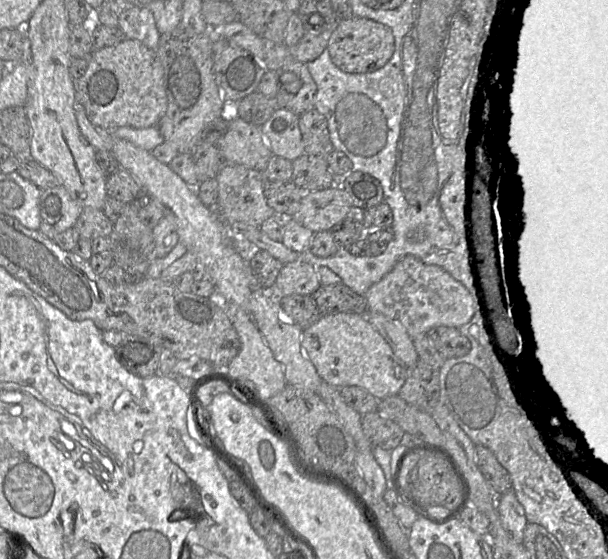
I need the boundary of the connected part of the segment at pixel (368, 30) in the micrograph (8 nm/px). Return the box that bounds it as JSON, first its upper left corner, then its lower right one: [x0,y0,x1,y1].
[327,16,394,73]

